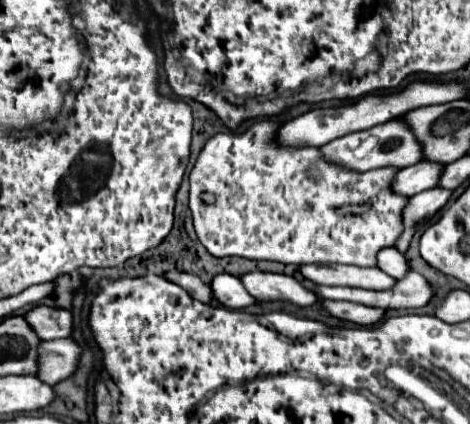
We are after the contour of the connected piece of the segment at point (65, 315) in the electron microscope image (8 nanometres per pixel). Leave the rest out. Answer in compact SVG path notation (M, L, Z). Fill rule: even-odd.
M38 305L26 313L26 321L30 321L30 325L36 329L38 337L48 341L48 339L70 337L74 317L68 309Z

